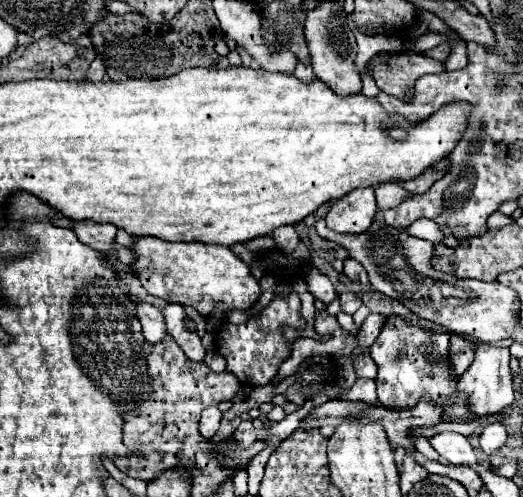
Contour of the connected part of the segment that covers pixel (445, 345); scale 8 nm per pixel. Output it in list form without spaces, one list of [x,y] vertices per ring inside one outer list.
[[[392,315],[386,319],[384,329],[376,343],[370,347],[370,355],[378,365],[378,399],[386,409],[414,409],[422,399],[430,399],[442,409],[442,421],[470,423],[476,415],[470,409],[468,397],[458,391],[458,377],[450,365],[450,335],[414,325],[410,319]]]

